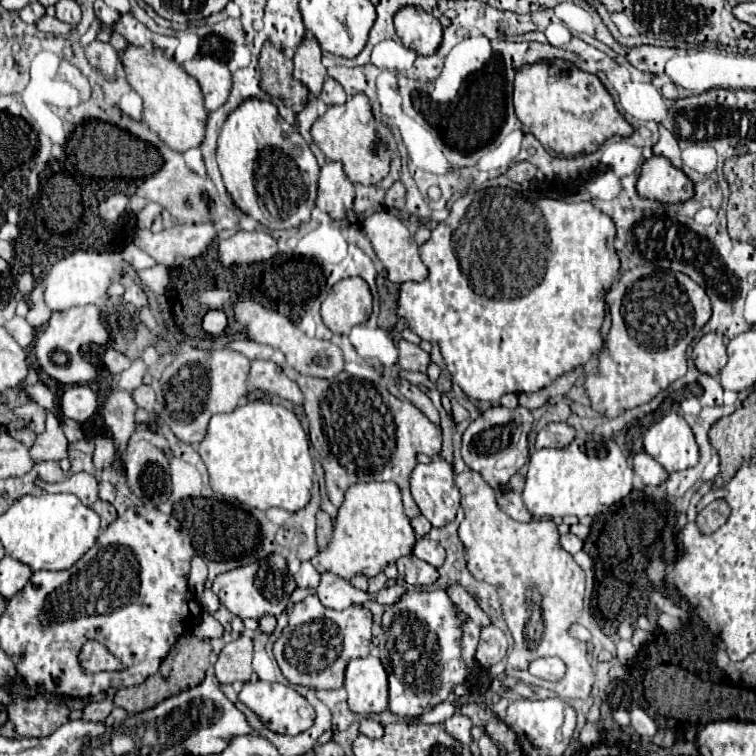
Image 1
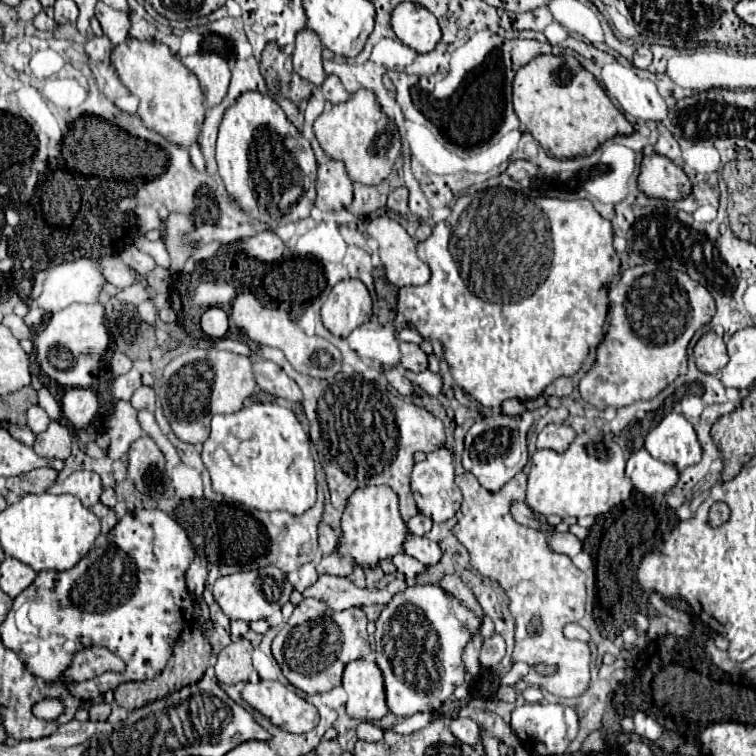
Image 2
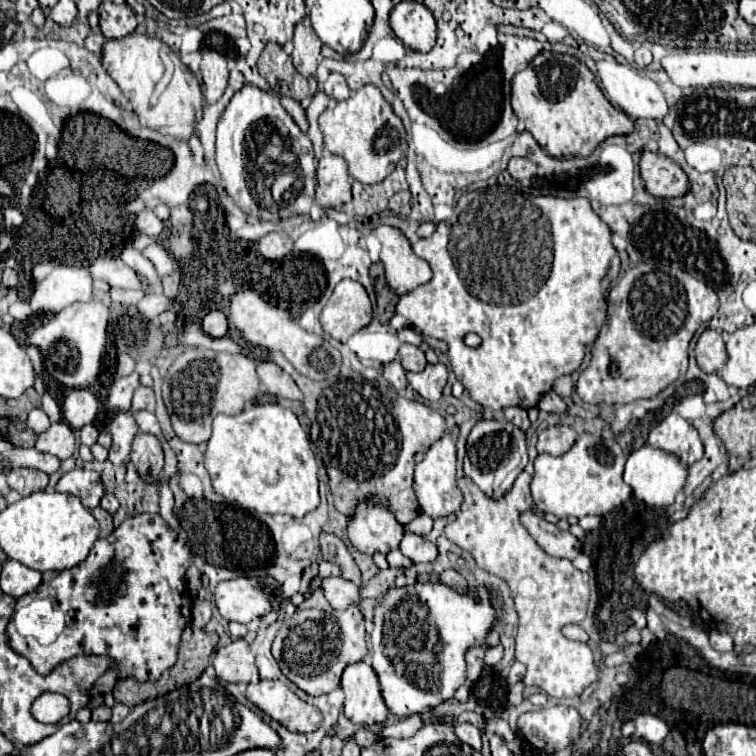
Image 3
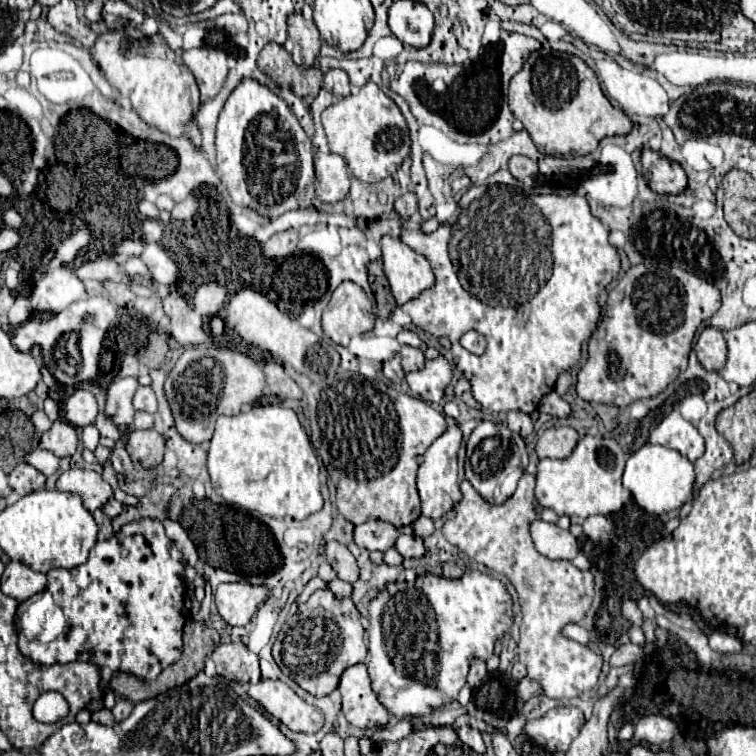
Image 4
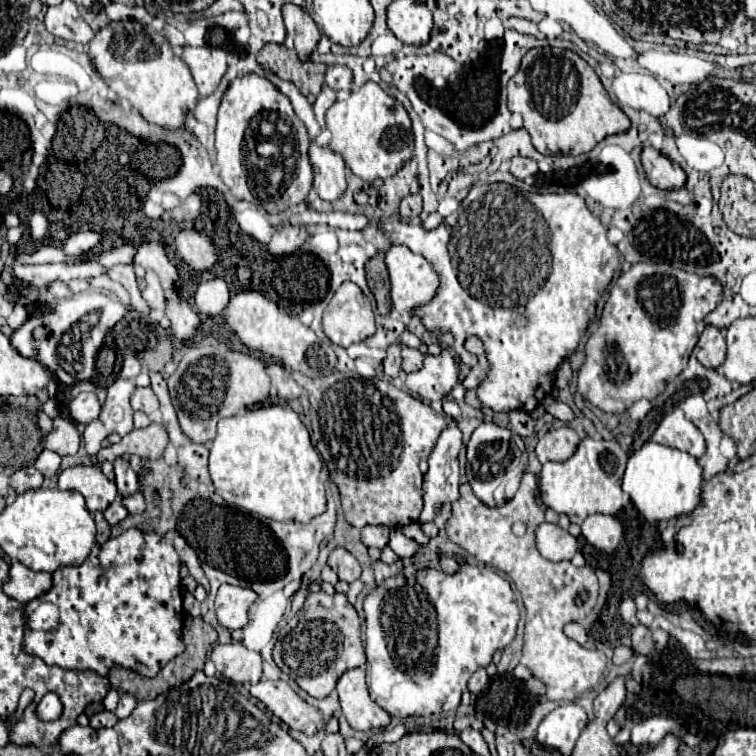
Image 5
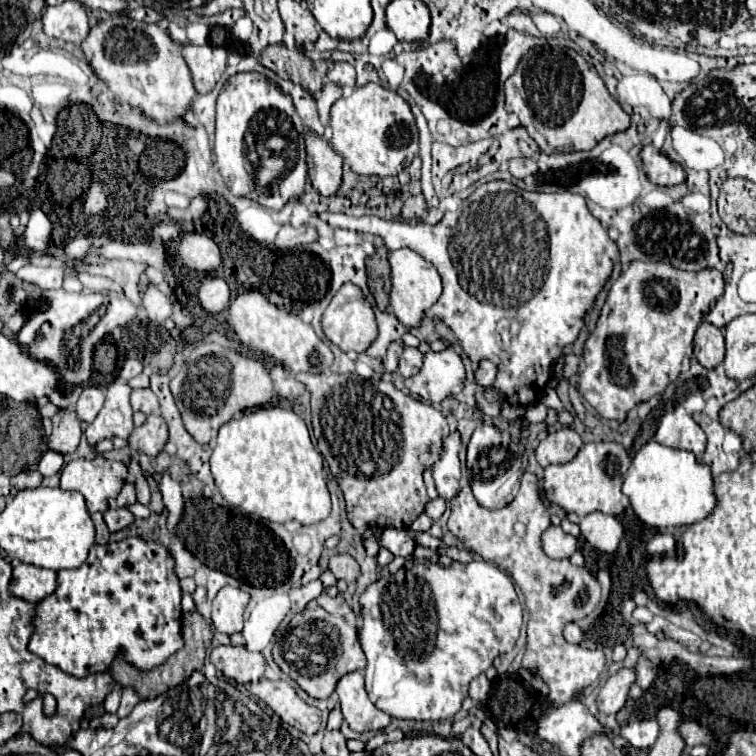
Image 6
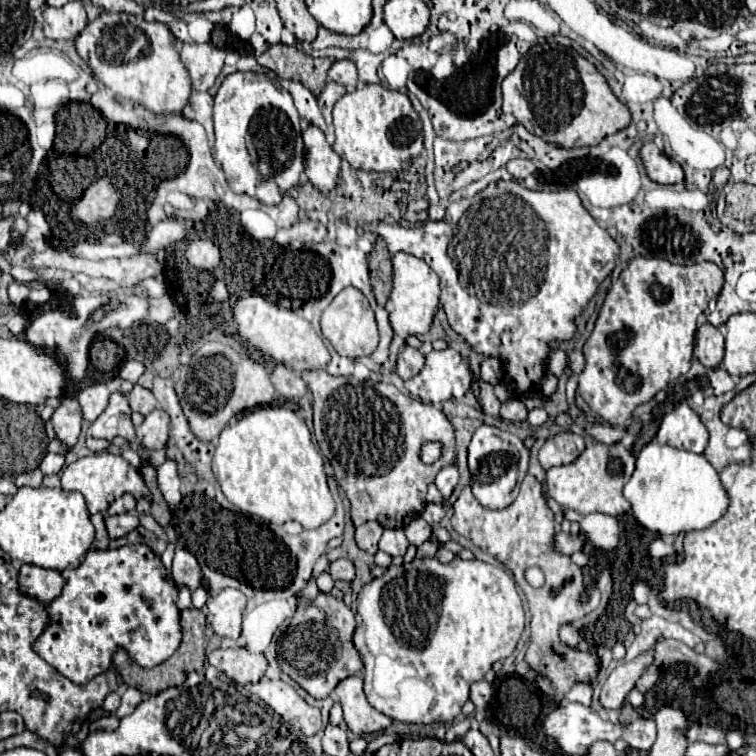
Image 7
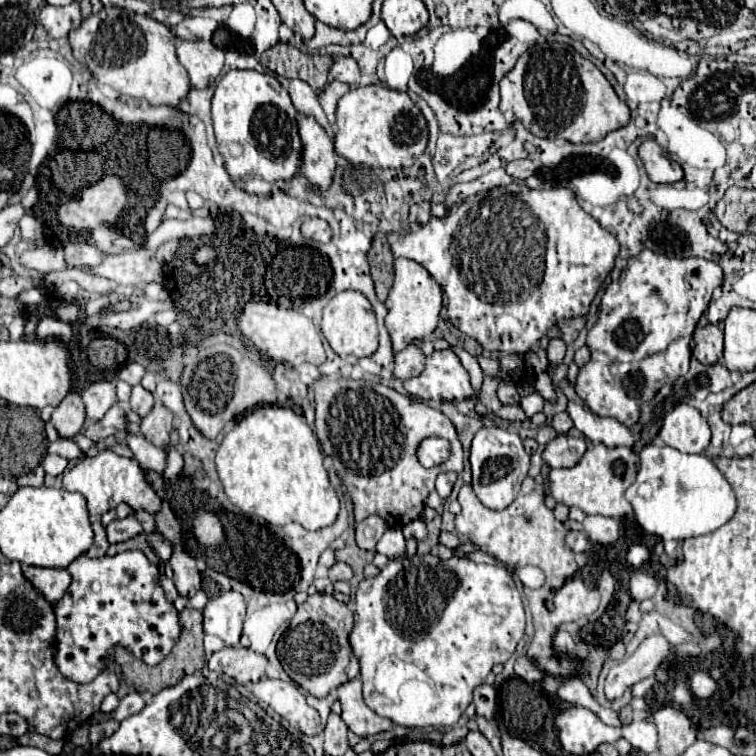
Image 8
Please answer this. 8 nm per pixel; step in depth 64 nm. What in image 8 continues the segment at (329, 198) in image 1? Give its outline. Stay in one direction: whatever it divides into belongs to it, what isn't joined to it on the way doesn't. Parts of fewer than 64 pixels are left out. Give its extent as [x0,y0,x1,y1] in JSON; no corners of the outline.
[298,114,338,192]

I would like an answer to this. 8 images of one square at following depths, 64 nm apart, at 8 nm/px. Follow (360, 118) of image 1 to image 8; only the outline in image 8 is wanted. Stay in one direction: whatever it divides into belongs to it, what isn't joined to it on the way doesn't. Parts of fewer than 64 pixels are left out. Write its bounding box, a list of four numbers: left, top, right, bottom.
[334,84,428,168]

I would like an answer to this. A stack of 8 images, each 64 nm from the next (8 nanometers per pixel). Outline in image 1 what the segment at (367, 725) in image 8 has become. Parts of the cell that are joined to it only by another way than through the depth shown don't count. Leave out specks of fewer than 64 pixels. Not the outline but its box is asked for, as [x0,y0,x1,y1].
[344,656,388,714]

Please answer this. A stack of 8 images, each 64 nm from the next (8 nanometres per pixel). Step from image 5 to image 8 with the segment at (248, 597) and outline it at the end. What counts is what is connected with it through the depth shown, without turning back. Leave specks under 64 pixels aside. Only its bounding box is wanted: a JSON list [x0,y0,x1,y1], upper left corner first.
[204,592,246,646]

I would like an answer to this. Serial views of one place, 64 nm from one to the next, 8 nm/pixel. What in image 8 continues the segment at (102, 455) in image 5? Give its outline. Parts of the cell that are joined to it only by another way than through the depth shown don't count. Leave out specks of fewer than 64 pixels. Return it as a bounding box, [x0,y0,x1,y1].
[140,402,174,448]

